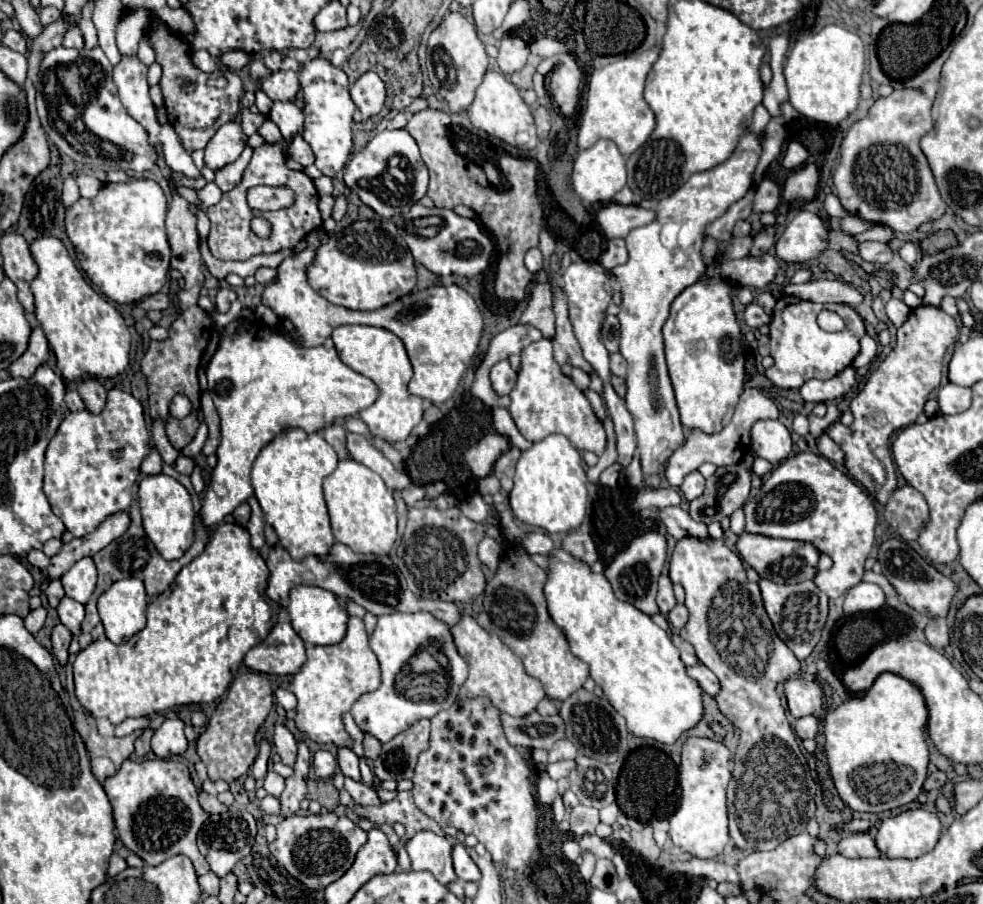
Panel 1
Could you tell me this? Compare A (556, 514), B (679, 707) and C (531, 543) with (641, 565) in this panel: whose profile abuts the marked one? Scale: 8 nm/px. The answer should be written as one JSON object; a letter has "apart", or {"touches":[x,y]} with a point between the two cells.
{"A":"apart","B":{"touches":[624,601]},"C":"apart"}

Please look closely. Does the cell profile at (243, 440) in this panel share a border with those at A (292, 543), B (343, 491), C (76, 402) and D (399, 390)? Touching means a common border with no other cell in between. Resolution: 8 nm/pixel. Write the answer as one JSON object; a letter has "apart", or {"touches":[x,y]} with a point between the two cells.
{"A":{"touches":[269,441]},"B":"apart","C":"apart","D":{"touches":[357,373]}}

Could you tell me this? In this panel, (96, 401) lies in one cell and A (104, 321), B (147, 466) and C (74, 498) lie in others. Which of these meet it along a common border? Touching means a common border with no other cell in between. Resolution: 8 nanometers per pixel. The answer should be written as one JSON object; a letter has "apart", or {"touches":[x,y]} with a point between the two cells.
{"A":{"touches":[90,377]},"B":"apart","C":{"touches":[101,410]}}

